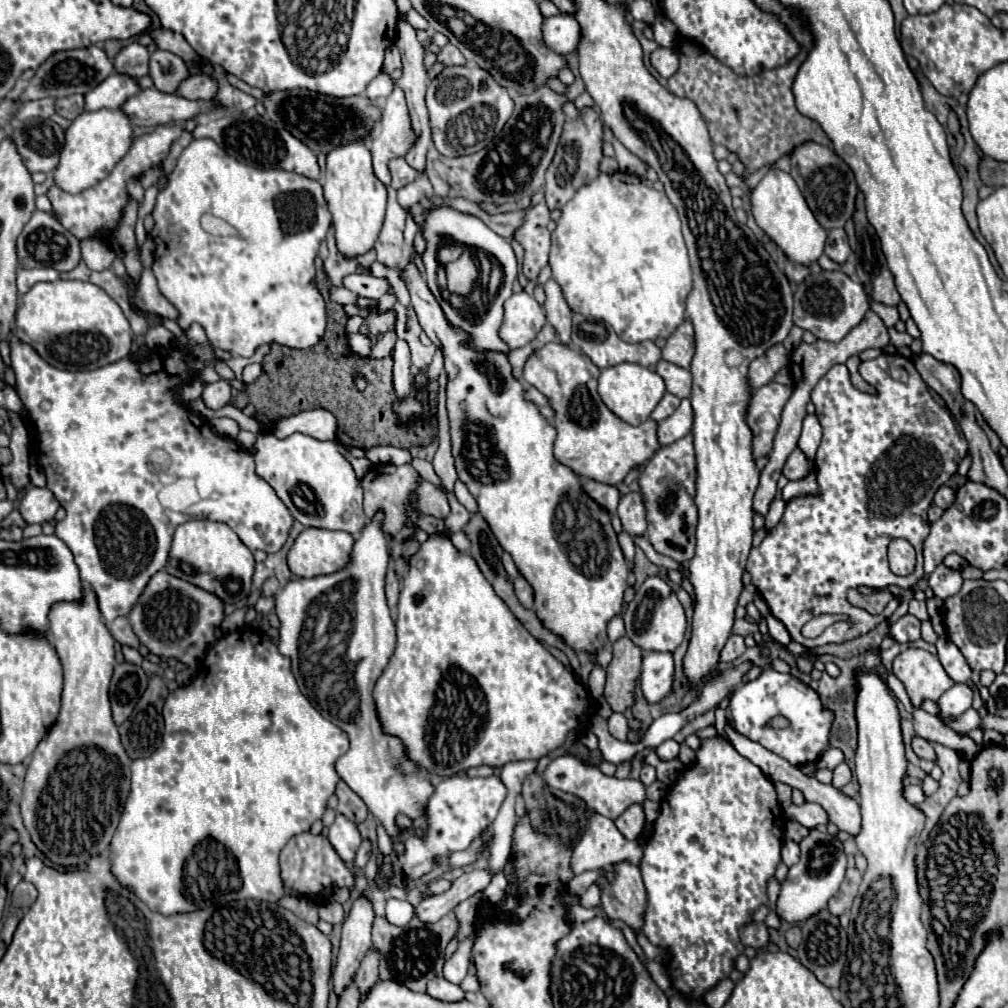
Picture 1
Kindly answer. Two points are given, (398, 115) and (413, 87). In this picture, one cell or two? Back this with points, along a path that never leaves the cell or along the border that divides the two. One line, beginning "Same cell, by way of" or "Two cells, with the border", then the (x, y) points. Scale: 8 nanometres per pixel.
Two cells, with the border (395, 87), (405, 92), (412, 129), (418, 136), (417, 142), (415, 142), (415, 145), (404, 157)

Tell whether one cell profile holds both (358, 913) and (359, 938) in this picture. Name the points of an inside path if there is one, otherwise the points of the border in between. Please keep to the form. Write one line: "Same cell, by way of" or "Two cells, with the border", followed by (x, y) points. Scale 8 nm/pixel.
Same cell, by way of (358, 926)

